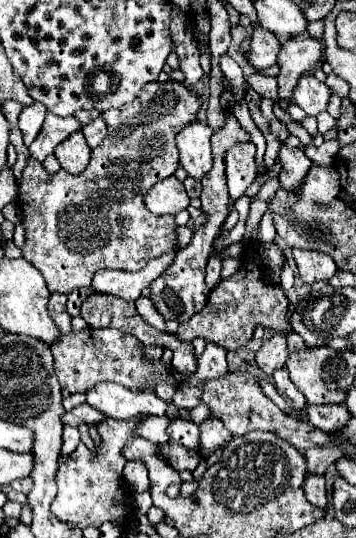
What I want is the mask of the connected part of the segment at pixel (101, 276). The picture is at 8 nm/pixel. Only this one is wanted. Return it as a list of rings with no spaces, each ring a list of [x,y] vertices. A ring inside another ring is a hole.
[[[166,252],[164,256],[150,260],[138,272],[100,270],[100,272],[96,272],[96,276],[92,280],[92,288],[96,292],[108,292],[108,294],[134,302],[142,294],[142,290],[146,286],[150,286],[150,282],[156,280],[174,262],[174,256],[176,256],[176,252]]]

